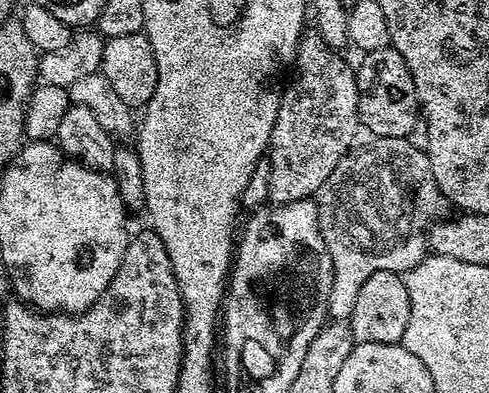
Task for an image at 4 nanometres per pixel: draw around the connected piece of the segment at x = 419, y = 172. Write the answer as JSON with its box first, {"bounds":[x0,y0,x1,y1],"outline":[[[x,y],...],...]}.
{"bounds":[316,137,448,318],"outline":[[[379,137],[371,140],[371,145],[366,145],[363,149],[355,148],[353,151],[346,154],[340,159],[340,163],[336,163],[336,167],[332,171],[332,175],[328,175],[328,179],[322,184],[320,192],[316,197],[316,204],[319,213],[323,216],[323,228],[325,229],[326,239],[331,247],[331,252],[334,253],[335,264],[338,269],[336,285],[338,289],[333,289],[331,299],[331,314],[337,315],[339,318],[349,318],[356,295],[360,291],[360,287],[374,273],[380,271],[388,271],[405,275],[414,269],[421,261],[426,260],[428,256],[428,230],[439,219],[447,216],[448,202],[446,197],[440,191],[440,187],[436,183],[436,179],[432,175],[432,163],[430,162],[430,154],[426,150],[416,150],[405,137]]]}

